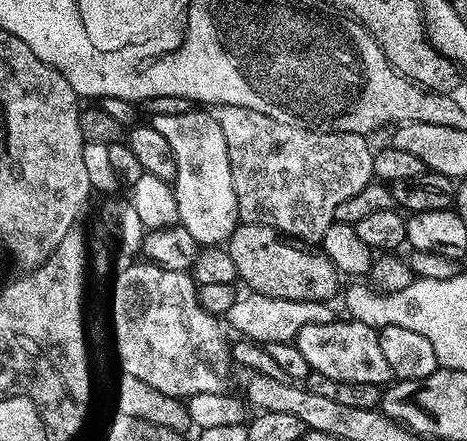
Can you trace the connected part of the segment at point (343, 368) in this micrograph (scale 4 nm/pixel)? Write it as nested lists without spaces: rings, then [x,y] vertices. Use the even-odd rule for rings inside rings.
[[[334,318],[330,322],[314,322],[302,326],[295,338],[295,346],[302,352],[311,371],[326,374],[338,382],[370,382],[387,385],[393,379],[390,366],[382,355],[380,333],[366,326],[366,322],[351,318]]]

